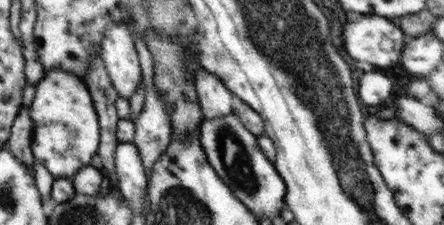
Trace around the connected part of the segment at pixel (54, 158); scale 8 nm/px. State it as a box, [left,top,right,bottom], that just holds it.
[29,69,100,178]

